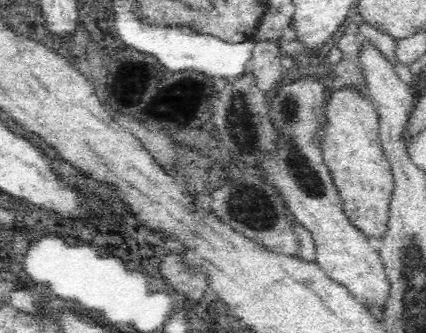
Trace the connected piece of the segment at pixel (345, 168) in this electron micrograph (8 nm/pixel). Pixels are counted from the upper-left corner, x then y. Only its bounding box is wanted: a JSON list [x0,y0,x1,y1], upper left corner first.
[321,85,395,237]

